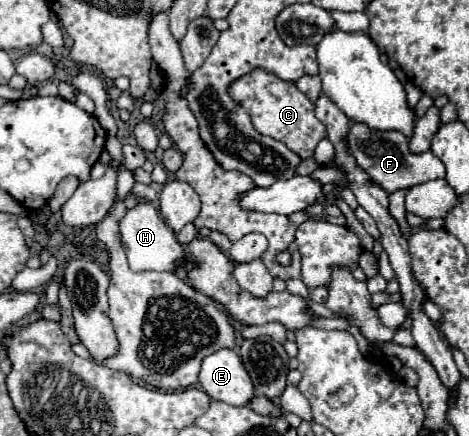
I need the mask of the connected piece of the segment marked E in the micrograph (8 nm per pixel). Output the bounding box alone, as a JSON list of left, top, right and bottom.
[199,348,253,406]

